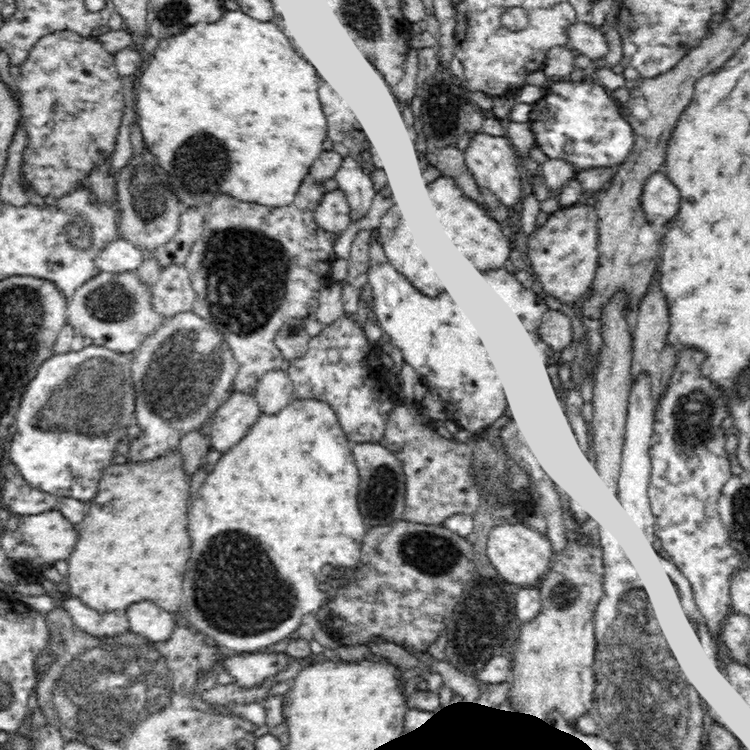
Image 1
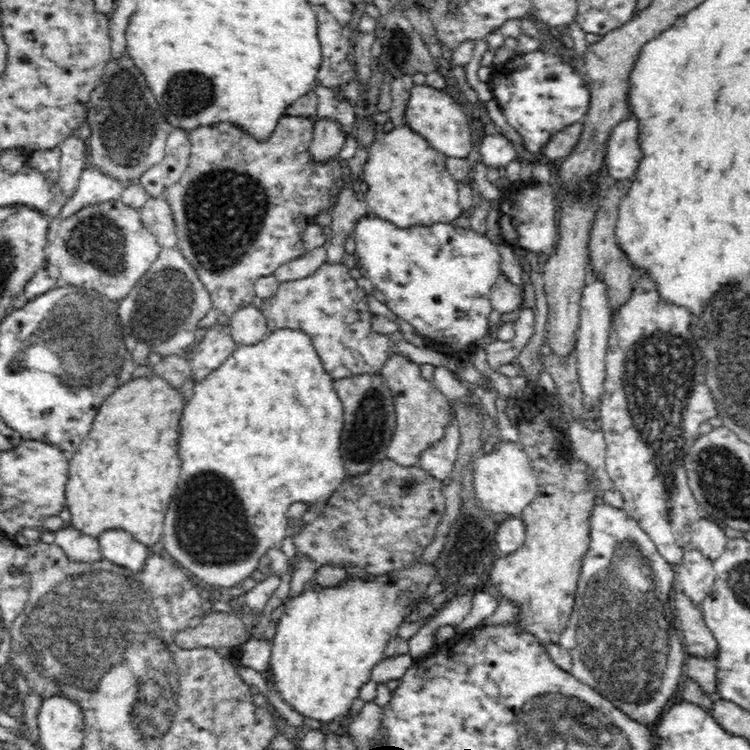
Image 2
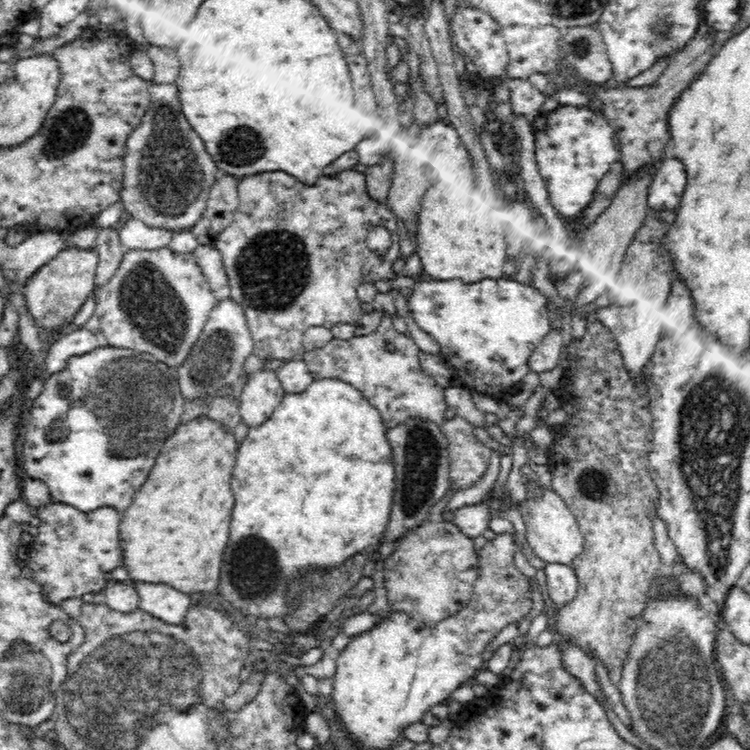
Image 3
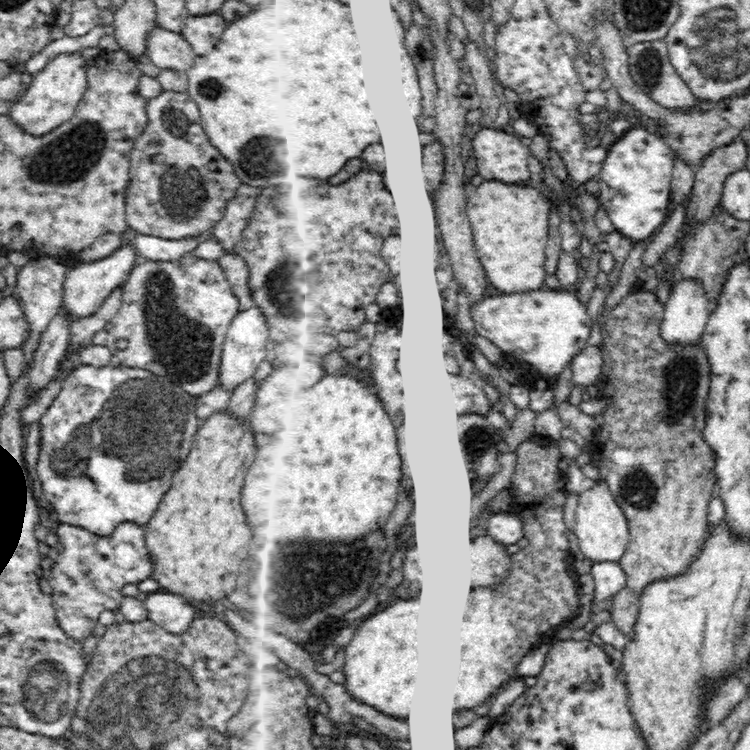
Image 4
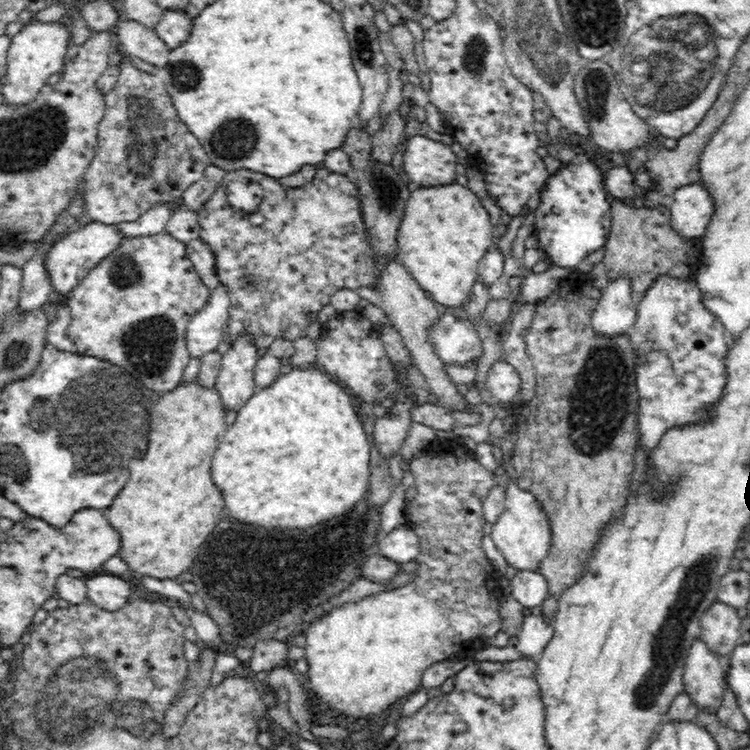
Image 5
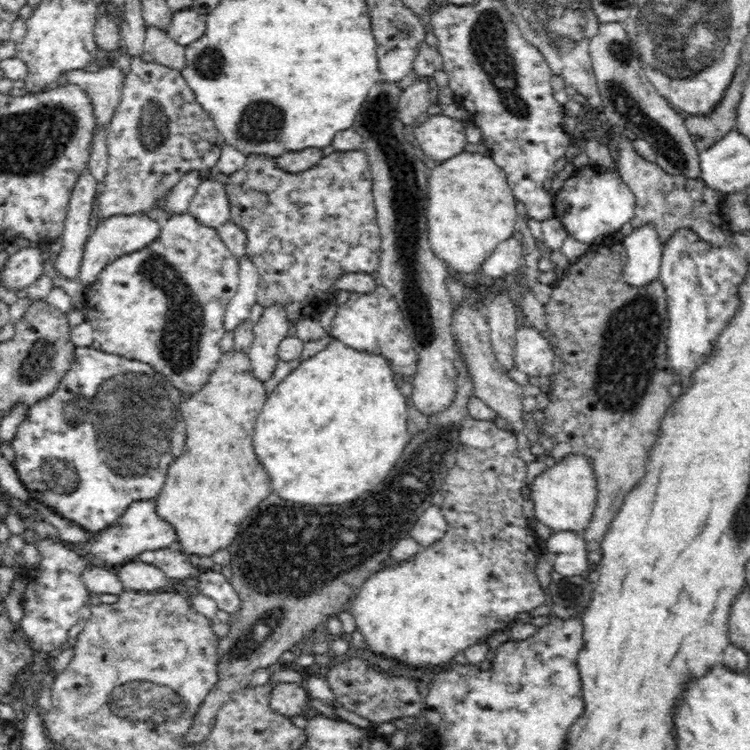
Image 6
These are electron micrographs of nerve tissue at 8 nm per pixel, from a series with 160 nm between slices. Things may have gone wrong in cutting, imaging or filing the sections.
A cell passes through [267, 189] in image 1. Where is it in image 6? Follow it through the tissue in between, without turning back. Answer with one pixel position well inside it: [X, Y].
[287, 59]

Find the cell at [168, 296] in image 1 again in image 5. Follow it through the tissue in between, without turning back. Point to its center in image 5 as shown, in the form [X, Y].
[202, 257]

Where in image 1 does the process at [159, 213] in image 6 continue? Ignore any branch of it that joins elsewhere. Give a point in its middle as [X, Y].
[119, 257]

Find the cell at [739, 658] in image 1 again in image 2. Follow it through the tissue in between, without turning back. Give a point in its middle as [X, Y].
[694, 577]

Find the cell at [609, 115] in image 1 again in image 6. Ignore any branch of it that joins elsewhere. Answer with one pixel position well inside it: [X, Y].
[595, 202]

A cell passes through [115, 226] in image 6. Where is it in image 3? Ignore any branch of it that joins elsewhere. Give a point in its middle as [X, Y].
[54, 294]

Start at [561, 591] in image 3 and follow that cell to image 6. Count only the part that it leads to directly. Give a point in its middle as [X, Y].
[566, 552]

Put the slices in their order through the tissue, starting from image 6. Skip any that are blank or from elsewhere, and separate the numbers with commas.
6, 5, 4, 3, 2, 1

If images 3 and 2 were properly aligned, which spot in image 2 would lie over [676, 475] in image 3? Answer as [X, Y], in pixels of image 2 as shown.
[632, 419]

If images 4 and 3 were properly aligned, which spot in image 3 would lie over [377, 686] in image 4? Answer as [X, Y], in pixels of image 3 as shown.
[376, 680]

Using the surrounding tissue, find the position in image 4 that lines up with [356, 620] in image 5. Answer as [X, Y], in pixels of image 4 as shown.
[401, 612]

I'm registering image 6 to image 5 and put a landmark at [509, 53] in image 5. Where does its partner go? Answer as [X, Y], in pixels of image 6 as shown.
[519, 28]

